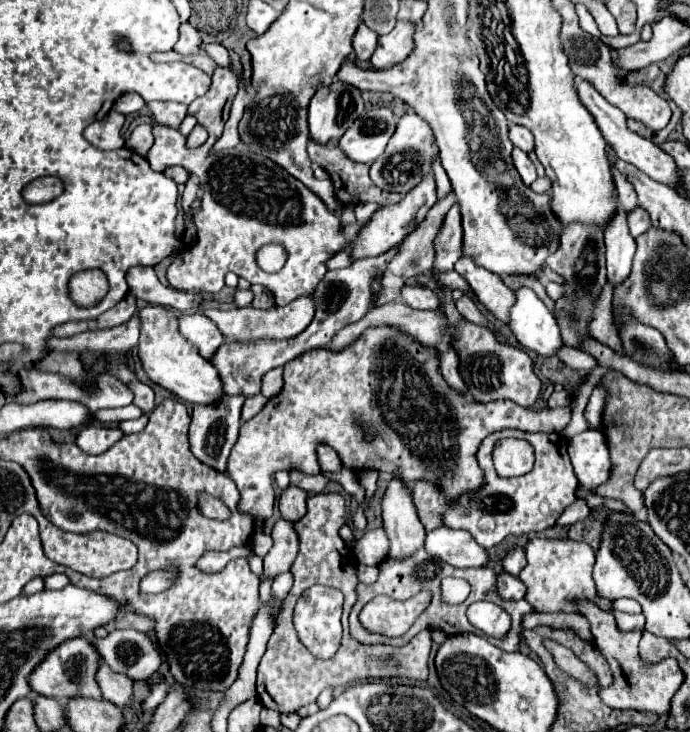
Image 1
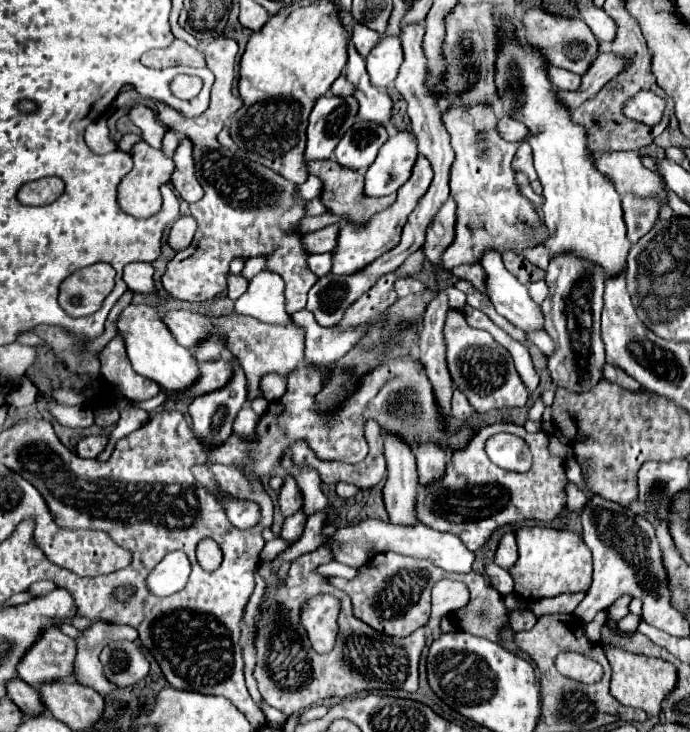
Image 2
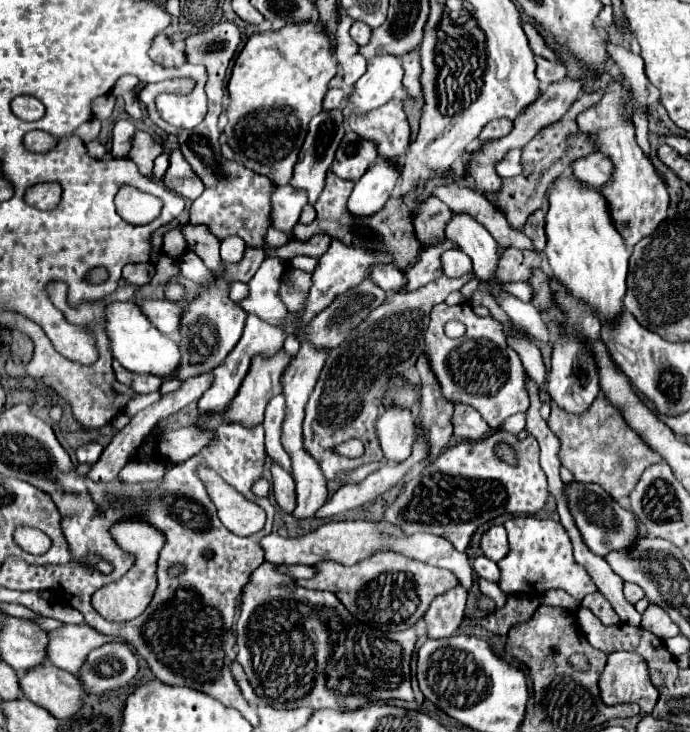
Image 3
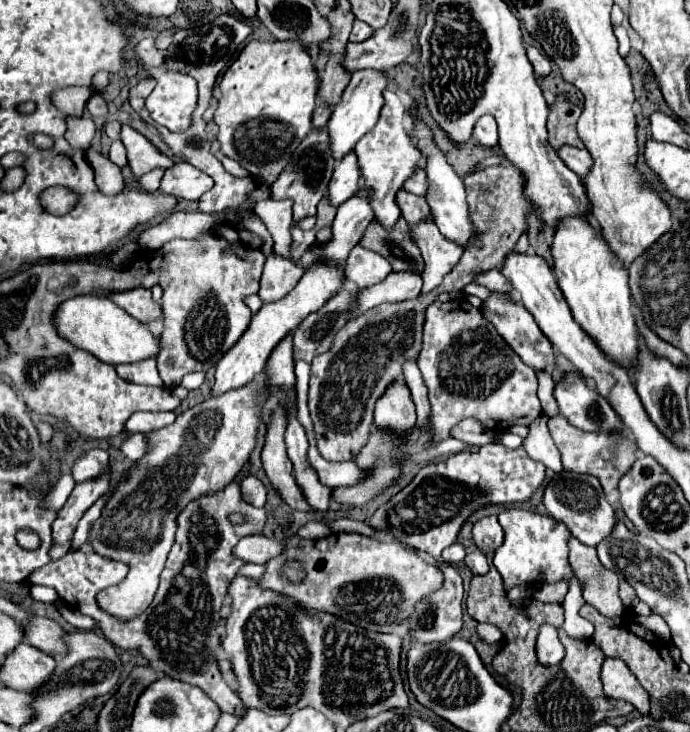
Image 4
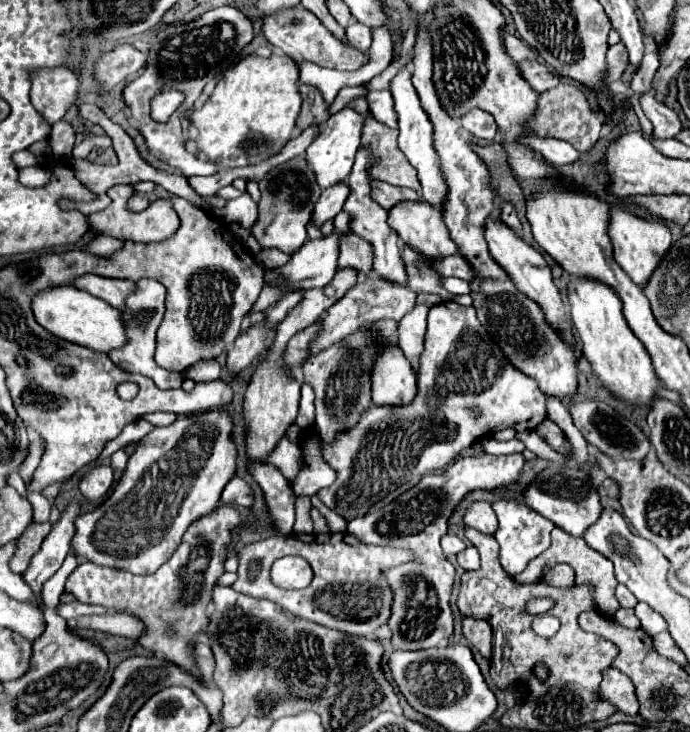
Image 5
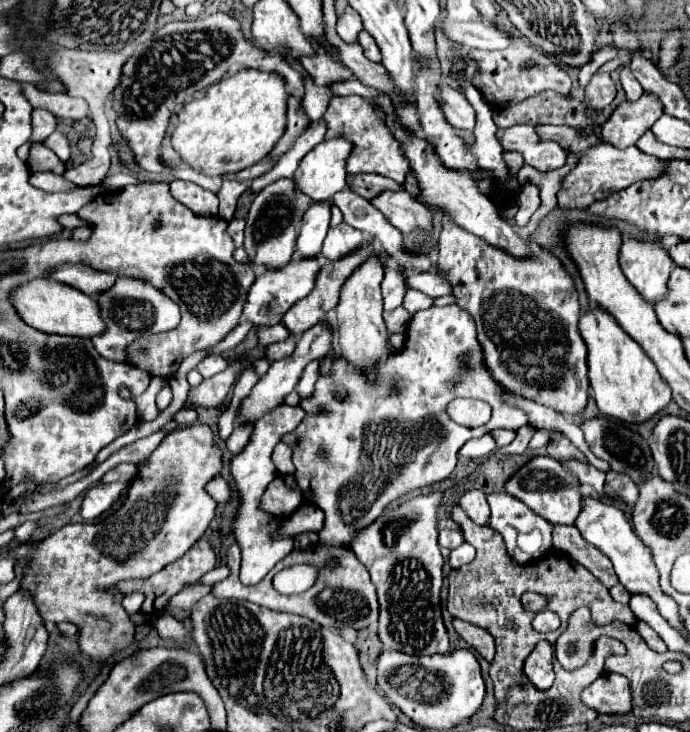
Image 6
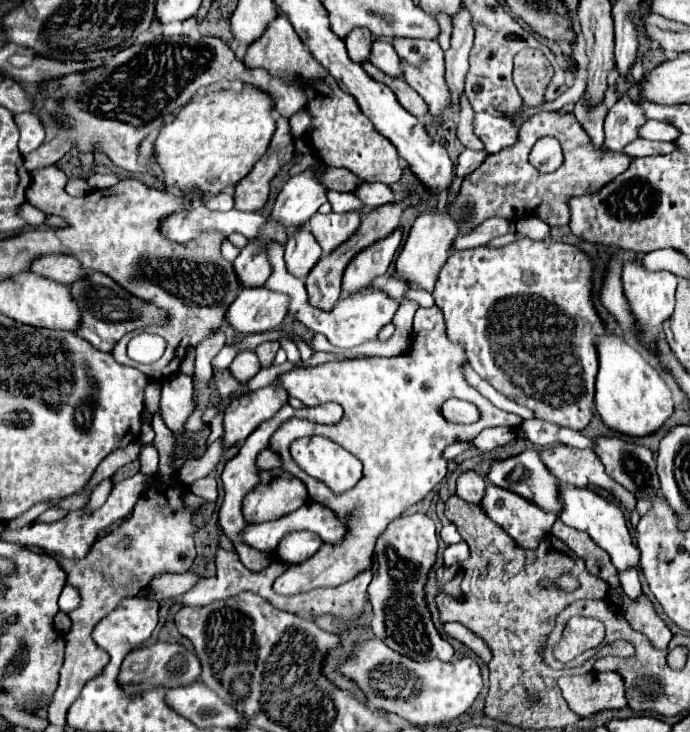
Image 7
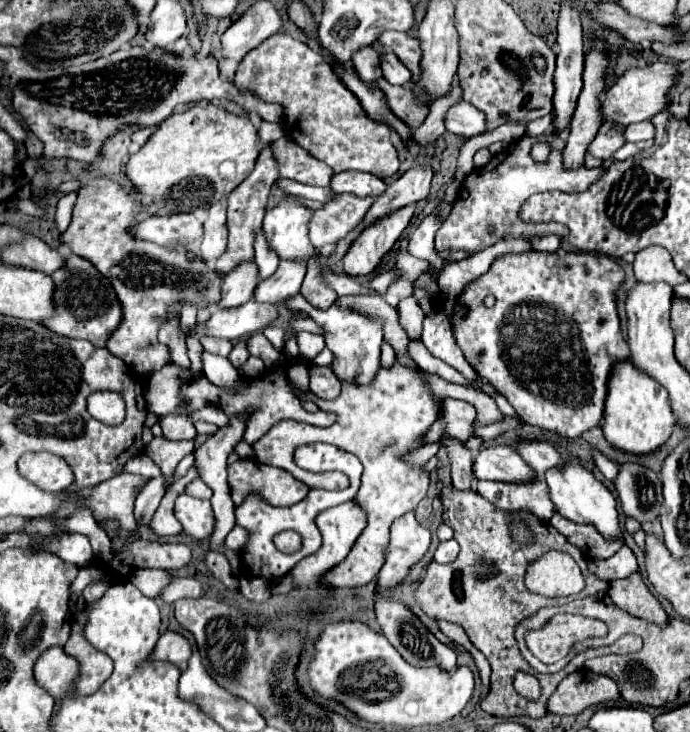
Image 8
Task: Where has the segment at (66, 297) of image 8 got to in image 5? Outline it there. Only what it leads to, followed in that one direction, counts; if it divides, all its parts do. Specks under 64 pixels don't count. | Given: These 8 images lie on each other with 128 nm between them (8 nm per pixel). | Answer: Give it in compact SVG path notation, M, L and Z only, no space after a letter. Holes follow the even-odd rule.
M142 278L136 282L136 290L134 294L130 294L130 298L126 300L126 306L120 308L122 312L122 322L126 322L126 346L120 346L118 350L110 350L110 360L120 366L126 372L136 372L142 376L148 376L154 380L154 384L160 390L172 390L172 388L180 388L182 386L182 374L174 374L168 372L164 368L160 368L154 362L154 346L156 346L156 330L160 328L164 314L166 314L166 288L152 280L152 278Z

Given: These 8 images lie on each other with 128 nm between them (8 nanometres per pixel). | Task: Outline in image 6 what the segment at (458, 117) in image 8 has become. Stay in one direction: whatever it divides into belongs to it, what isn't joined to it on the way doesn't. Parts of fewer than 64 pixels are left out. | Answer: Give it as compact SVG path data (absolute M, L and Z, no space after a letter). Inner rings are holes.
M520 124L506 130L500 128L496 132L496 138L504 150L522 152L526 164L534 166L538 172L552 172L566 164L568 154L560 148L560 144L552 140L540 140L532 126ZM525 185L523 189L520 188L517 194L518 212L515 216L515 220L518 226L525 226L532 214L540 206L540 190L536 185Z

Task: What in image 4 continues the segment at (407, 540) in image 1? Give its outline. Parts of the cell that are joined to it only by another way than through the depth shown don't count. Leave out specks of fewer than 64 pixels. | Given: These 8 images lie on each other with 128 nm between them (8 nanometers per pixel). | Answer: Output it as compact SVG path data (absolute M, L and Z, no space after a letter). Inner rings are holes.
M402 378L390 382L386 394L378 398L374 410L374 422L378 428L406 434L416 422L416 406L412 402L410 388Z

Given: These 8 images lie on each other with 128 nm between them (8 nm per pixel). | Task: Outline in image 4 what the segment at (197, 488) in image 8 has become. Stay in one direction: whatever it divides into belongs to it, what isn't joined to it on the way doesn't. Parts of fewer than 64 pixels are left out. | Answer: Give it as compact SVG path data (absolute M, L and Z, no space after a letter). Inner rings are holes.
M244 476L240 480L240 490L242 490L242 498L246 502L250 502L256 508L262 508L266 502L266 488L262 486L262 482L254 476Z

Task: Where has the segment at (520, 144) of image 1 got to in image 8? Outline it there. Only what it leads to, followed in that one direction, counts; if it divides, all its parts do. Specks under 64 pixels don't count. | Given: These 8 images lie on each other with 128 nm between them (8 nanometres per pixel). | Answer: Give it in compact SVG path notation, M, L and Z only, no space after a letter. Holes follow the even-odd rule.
M386 32L386 34L380 34L376 42L380 42L386 50L394 52L412 70L412 80L418 80L418 74L420 74L418 62L422 56L418 38L406 32Z

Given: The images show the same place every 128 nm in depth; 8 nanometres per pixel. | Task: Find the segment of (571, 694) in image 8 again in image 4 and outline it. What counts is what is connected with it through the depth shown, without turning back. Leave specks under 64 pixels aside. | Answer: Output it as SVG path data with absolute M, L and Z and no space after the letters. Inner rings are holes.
M606 658L602 666L602 684L608 698L630 702L640 714L648 714L648 692L638 684L634 674L618 658Z

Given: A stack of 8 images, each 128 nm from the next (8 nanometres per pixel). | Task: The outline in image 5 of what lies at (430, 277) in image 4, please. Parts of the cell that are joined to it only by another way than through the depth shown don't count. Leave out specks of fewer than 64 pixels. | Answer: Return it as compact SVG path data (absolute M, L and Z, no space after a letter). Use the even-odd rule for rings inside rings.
M422 200L394 204L388 210L388 222L408 246L414 246L430 258L458 252L456 244L448 236L440 212L432 206L426 206ZM418 304L410 314L406 314L402 318L402 322L398 322L398 344L404 350L404 354L410 360L414 370L416 370L416 358L422 352L426 314L428 314L428 306Z

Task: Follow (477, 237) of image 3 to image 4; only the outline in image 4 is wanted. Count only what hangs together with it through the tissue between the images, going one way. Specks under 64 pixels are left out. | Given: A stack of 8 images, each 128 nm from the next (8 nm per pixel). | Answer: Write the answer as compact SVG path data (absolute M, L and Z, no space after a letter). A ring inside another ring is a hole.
M412 100L408 106L408 112L412 116L410 122L410 138L414 140L414 146L420 150L420 154L426 158L426 176L428 176L428 192L426 192L426 202L432 210L432 220L438 226L438 230L442 234L446 234L450 240L454 240L460 246L466 246L466 242L472 238L474 230L472 224L468 222L468 204L466 204L466 192L464 192L464 182L462 178L454 172L454 168L448 164L444 152L436 146L434 142L434 134L432 128L428 124L422 122L422 118L418 116L418 100Z

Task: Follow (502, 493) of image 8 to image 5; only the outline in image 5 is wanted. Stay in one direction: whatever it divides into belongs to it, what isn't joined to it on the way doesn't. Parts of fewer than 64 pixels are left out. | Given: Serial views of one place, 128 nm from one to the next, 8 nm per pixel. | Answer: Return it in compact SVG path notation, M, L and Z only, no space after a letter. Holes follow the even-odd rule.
M498 500L492 504L496 516L498 516L498 530L496 530L496 540L500 544L500 564L502 568L510 574L516 576L526 568L526 564L542 554L550 546L550 532L554 524L540 516L536 510L528 508L526 504L510 502L510 500Z

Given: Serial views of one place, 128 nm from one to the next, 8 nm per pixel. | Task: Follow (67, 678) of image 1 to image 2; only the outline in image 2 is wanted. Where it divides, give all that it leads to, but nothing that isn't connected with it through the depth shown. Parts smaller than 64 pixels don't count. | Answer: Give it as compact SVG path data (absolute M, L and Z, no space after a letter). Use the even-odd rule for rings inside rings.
M58 628L42 630L42 638L26 650L22 662L18 662L18 678L38 686L38 682L50 682L54 678L70 678L74 662L74 640L62 634Z

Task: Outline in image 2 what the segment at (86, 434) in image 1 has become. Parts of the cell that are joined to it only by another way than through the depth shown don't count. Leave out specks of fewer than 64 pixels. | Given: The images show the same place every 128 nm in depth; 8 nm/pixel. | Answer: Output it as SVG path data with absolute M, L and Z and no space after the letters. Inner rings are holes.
M88 436L88 438L82 438L76 446L76 454L80 458L96 458L104 446L108 442L108 436Z

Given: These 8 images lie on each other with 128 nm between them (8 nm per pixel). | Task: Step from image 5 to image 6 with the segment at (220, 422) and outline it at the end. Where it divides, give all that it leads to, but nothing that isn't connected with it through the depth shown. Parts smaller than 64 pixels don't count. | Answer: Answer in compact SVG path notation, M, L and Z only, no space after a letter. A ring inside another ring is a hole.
M194 424L194 426L176 428L176 430L172 430L172 432L162 440L162 444L150 454L148 464L138 470L138 476L136 476L136 478L132 480L132 484L128 486L126 500L122 502L122 506L120 506L118 510L106 514L104 518L100 518L100 520L94 522L94 524L68 524L68 526L64 526L62 530L58 530L56 534L48 536L48 538L42 540L42 542L18 546L18 548L14 550L14 562L20 562L22 558L28 560L28 564L26 564L24 570L22 570L22 582L20 582L20 586L30 588L30 592L34 594L34 600L38 602L38 612L42 614L43 620L45 622L74 622L74 624L80 628L78 650L80 650L80 654L88 656L92 662L106 662L106 658L114 656L114 652L118 652L118 650L122 650L122 648L128 648L128 646L134 642L134 632L136 632L136 630L134 630L134 626L130 624L126 610L122 608L122 594L120 594L120 592L114 592L114 586L116 586L118 582L122 582L122 580L142 580L142 578L150 578L152 574L156 574L156 572L160 572L164 566L168 566L170 562L176 562L178 558L182 558L182 554L186 554L186 552L198 542L198 538L206 532L206 528L208 528L208 524L210 524L210 520L214 518L214 512L216 512L216 502L206 494L204 486L206 486L206 482L210 482L210 480L220 472L220 468L222 468L222 456L220 456L220 450L214 446L212 430L210 430L206 424ZM32 568L38 570L38 574L42 574L42 576L38 576L36 590L34 590L34 578L26 578L26 574L30 574Z

